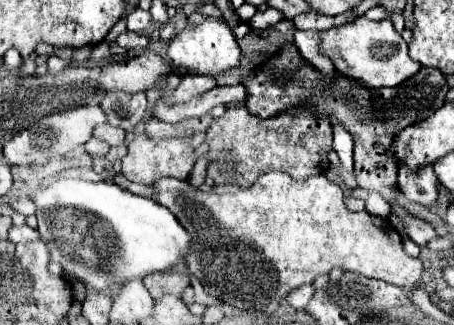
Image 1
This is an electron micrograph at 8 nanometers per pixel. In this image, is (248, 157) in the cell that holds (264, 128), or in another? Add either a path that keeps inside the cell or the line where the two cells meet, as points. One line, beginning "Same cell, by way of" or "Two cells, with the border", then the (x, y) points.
Same cell, by way of (249, 133)

